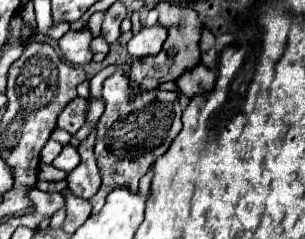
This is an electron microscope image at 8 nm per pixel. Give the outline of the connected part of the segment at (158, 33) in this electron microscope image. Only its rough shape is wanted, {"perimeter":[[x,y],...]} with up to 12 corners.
{"perimeter":[[162,26],[142,28],[130,42],[132,58],[156,56],[166,40]]}

